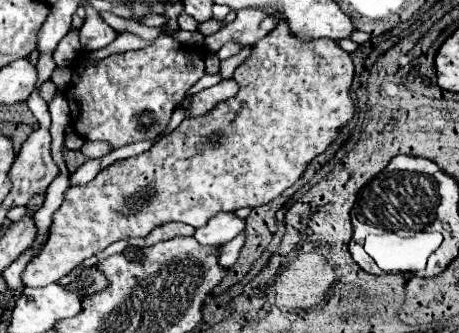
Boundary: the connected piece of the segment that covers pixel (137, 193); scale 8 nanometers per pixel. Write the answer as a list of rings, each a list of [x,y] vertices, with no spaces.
[[[277,23],[269,35],[255,43],[251,57],[235,69],[233,79],[239,83],[239,93],[233,99],[219,103],[205,117],[185,119],[171,135],[163,137],[147,153],[117,161],[103,169],[91,183],[71,187],[65,193],[63,205],[53,215],[49,241],[37,259],[27,263],[21,273],[21,283],[25,287],[45,287],[55,283],[111,243],[127,237],[145,237],[167,221],[203,227],[221,211],[271,203],[303,177],[307,165],[321,155],[353,119],[353,75],[355,67],[349,53],[345,53],[335,41],[315,39],[301,43],[291,35],[287,23]]]

